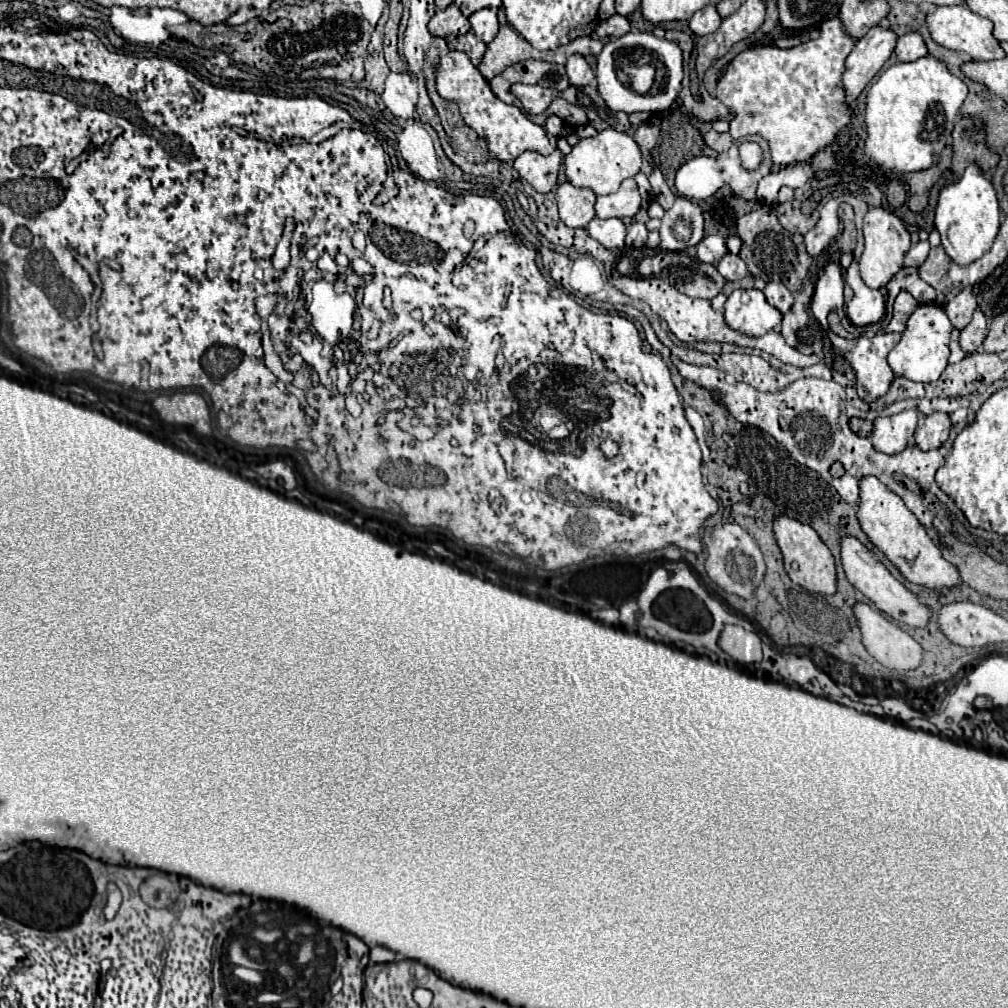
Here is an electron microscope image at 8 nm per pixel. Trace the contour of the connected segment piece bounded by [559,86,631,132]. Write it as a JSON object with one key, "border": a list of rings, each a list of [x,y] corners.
{"border":[[[569,86],[559,96],[565,98],[569,104],[575,104],[575,106],[583,108],[585,114],[587,114],[587,118],[589,118],[589,124],[595,130],[599,130],[599,132],[605,130],[605,128],[613,128],[613,130],[619,130],[619,132],[627,132],[631,128],[631,122],[629,122],[627,114],[625,112],[617,112],[615,114],[615,112],[607,110],[605,100],[591,86],[585,86],[585,88]]]}

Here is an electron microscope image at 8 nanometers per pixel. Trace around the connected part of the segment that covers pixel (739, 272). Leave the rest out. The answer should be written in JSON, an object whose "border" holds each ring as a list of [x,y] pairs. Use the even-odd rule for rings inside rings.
{"border":[[[725,254],[725,256],[721,258],[721,262],[717,264],[717,268],[719,268],[719,272],[721,272],[727,280],[731,280],[731,282],[743,280],[743,278],[747,276],[747,266],[745,266],[745,262],[743,262],[739,256],[735,256],[735,254]]]}

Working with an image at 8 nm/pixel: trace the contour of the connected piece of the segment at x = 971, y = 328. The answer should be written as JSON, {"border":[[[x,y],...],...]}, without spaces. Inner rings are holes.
{"border":[[[975,310],[973,320],[961,330],[961,350],[965,354],[979,352],[983,348],[983,340],[987,336],[987,322],[981,310]]]}

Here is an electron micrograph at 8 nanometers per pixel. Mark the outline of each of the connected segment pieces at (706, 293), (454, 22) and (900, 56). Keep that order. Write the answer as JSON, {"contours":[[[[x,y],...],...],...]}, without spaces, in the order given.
{"contours":[[[[681,264],[681,266],[673,266],[669,270],[669,284],[685,296],[711,300],[713,296],[717,296],[723,290],[725,278],[711,264],[699,266],[699,268]]],[[[455,4],[447,6],[445,10],[439,10],[429,22],[429,32],[433,36],[445,38],[445,40],[453,40],[453,38],[469,32],[469,28],[471,28],[469,20],[461,14],[461,10]]],[[[909,32],[897,40],[895,56],[899,62],[913,62],[917,58],[927,56],[927,46],[919,32]]]]}

